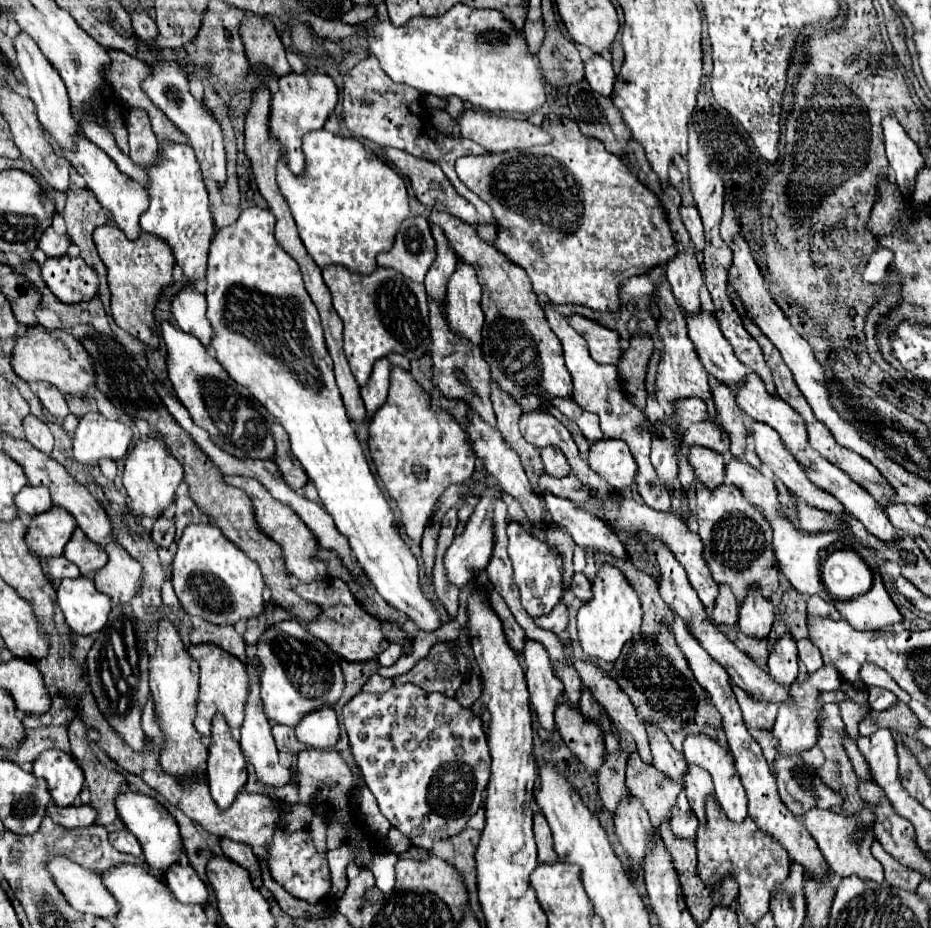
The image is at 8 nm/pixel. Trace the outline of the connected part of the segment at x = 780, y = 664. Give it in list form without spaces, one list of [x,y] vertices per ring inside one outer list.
[[[784,634],[768,656],[768,672],[780,686],[790,686],[798,676],[798,648],[792,634]]]

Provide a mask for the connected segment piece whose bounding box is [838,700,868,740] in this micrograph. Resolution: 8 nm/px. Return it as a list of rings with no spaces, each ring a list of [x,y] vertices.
[[[850,700],[846,702],[840,702],[838,704],[840,708],[840,714],[842,714],[842,720],[846,724],[846,732],[856,740],[858,738],[858,722],[868,714],[868,708],[862,708]]]

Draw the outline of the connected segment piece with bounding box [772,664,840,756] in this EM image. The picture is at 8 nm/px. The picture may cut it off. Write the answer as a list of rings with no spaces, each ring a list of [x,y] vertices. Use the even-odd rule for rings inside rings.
[[[826,664],[820,670],[808,674],[804,680],[800,680],[800,682],[796,680],[788,688],[788,694],[792,696],[794,706],[780,704],[780,710],[778,710],[774,728],[772,728],[774,734],[778,736],[778,744],[780,744],[780,754],[782,756],[800,756],[802,752],[806,752],[812,746],[816,746],[816,742],[818,742],[818,718],[822,714],[820,694],[836,690],[838,686],[840,686],[840,676],[838,676],[836,668],[832,668],[830,664]]]

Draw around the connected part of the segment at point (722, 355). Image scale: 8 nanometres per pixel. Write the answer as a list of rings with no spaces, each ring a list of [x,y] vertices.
[[[700,312],[700,316],[688,316],[688,336],[696,346],[696,352],[708,370],[718,382],[726,386],[738,386],[746,380],[748,368],[740,364],[734,356],[730,342],[720,332],[718,324],[708,318],[708,312]]]

